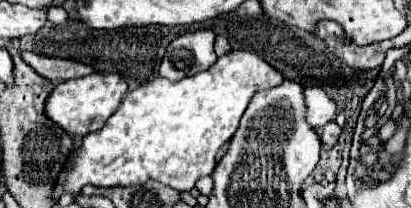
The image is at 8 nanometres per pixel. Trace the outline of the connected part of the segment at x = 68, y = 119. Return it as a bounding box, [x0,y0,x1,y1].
[45,73,127,137]

